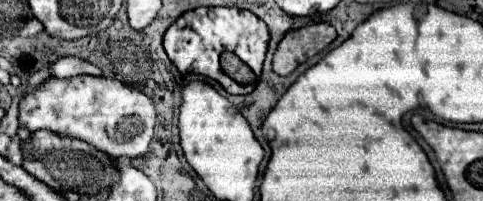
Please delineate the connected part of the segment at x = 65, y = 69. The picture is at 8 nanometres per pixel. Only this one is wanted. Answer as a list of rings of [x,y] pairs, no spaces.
[[[64,56],[58,62],[52,64],[52,76],[58,78],[72,78],[72,76],[80,76],[80,74],[92,74],[92,76],[102,76],[102,70],[82,58],[76,56]]]

